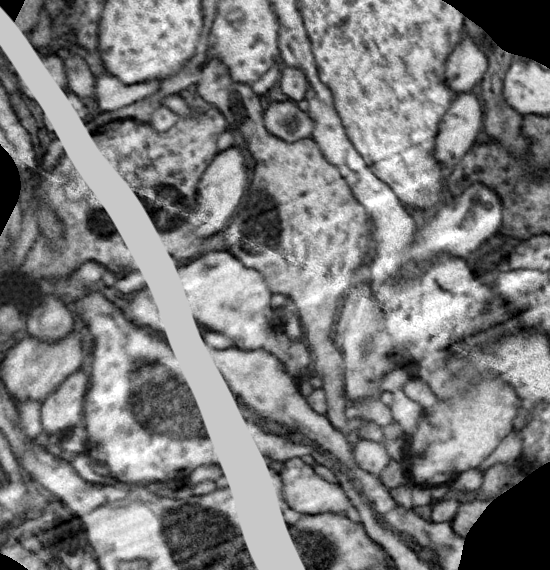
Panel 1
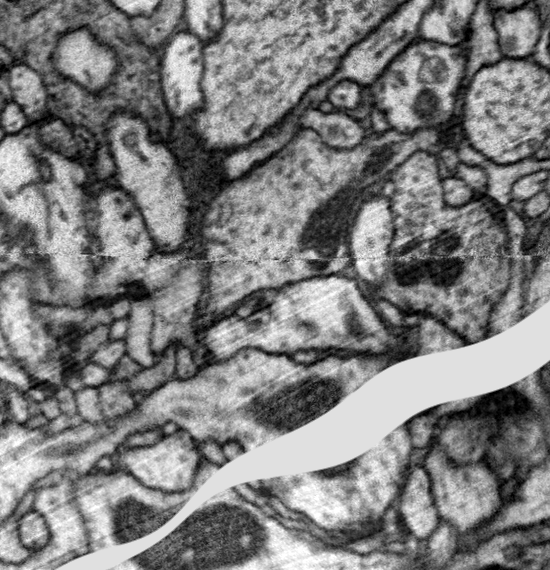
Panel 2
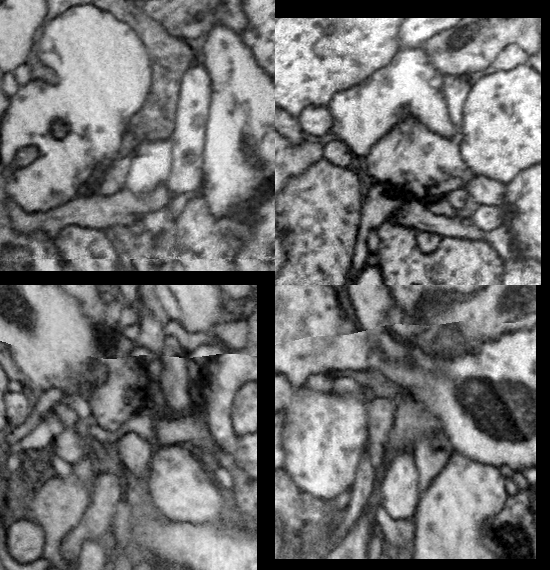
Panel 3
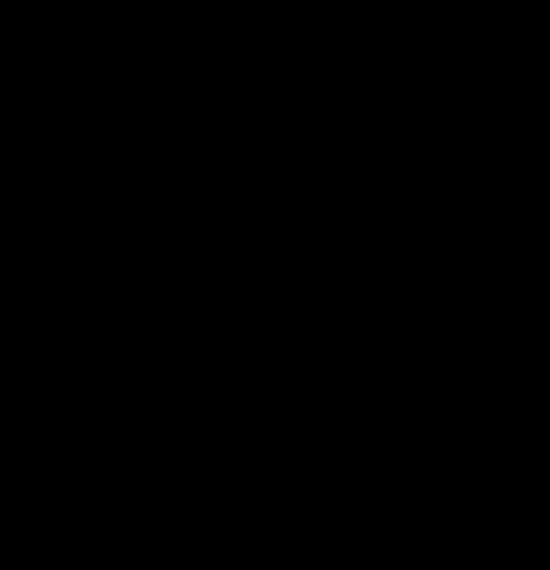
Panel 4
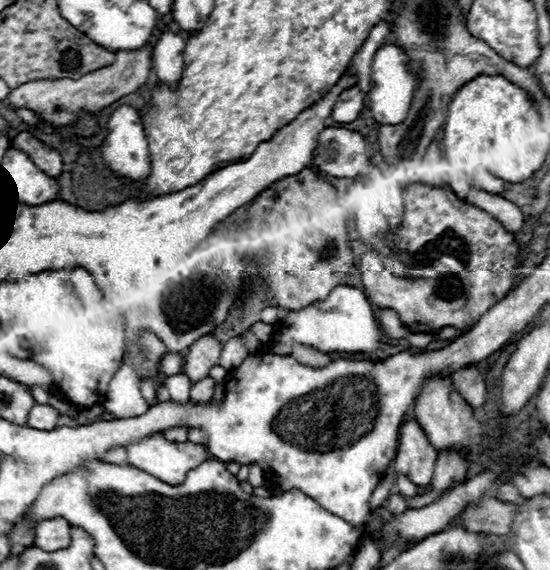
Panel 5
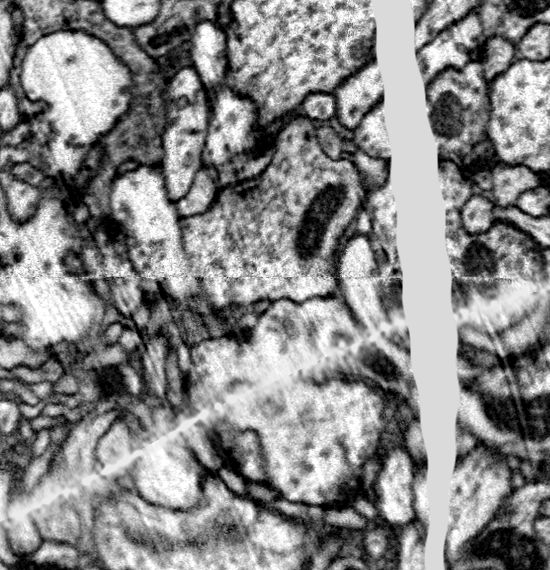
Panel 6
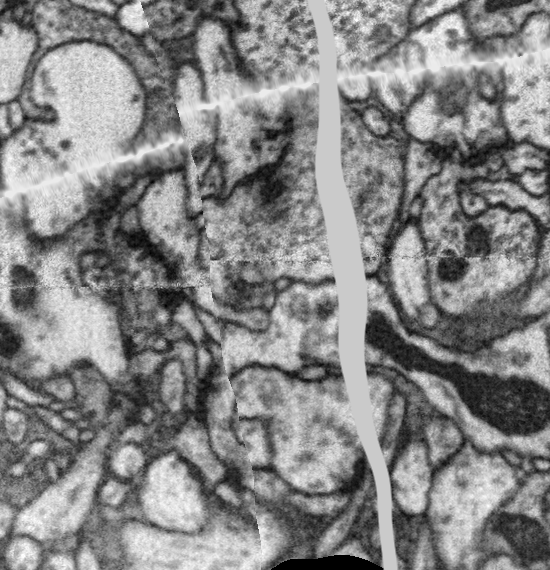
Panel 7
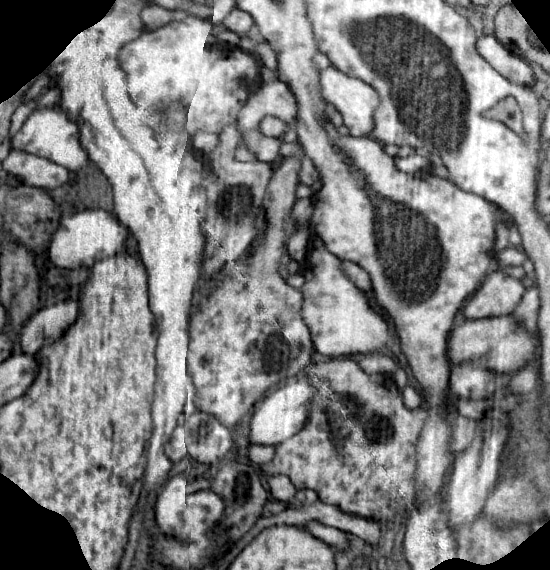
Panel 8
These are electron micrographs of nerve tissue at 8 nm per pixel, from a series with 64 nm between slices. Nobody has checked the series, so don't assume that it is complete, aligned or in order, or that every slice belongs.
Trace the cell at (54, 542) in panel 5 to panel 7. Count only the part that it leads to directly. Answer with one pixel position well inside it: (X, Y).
(23, 555)

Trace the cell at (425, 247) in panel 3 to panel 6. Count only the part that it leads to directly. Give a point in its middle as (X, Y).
(477, 216)

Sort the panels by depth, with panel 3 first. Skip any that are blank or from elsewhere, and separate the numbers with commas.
3, 7, 6, 2, 1, 8, 5

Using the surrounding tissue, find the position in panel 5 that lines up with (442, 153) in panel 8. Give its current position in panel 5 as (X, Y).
(267, 505)

